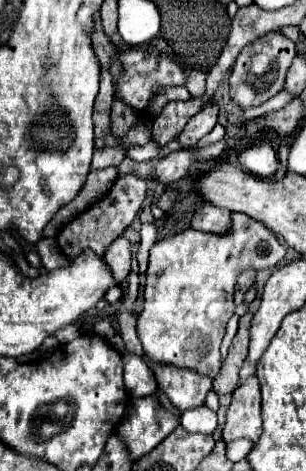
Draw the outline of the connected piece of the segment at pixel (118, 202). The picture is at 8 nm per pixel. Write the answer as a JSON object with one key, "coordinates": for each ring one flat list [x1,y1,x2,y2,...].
{"coordinates":[[121,176,115,180,113,188,107,196,103,196,97,204,93,204,89,210,85,210,81,216,77,216,73,222,69,222,57,236,57,242,67,258,79,256,83,250,93,250,97,256,103,256,105,250,111,246,115,238,123,234,123,230,135,220,135,216,141,210,141,204,147,194,147,184,143,178,137,176]]}

